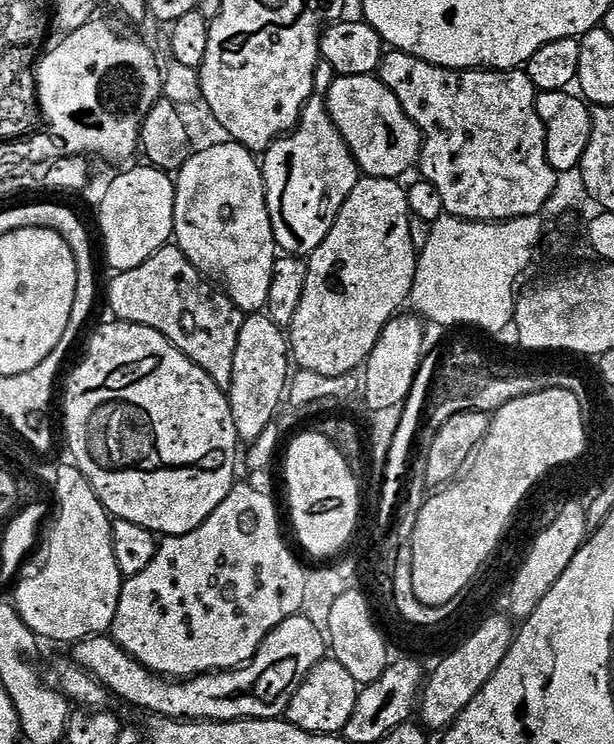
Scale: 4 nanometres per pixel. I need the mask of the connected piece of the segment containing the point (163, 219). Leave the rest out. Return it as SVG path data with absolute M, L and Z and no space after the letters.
M141 164L118 175L100 202L100 228L111 271L140 266L173 239L175 179L160 168Z

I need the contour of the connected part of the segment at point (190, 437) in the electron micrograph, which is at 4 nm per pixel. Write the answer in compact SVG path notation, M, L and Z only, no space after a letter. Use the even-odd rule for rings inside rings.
M111 323L102 325L89 338L84 361L73 370L72 377L68 380L68 389L64 392L64 432L68 435L68 448L73 456L71 459L98 494L109 517L134 522L164 538L193 532L198 526L202 526L202 522L206 522L206 518L210 518L210 514L214 514L214 510L218 510L218 506L222 506L238 480L236 447L241 447L242 441L234 426L234 414L230 410L225 389L218 387L197 364L186 358L186 354L178 351L165 336L158 334L158 330L150 330L141 324Z

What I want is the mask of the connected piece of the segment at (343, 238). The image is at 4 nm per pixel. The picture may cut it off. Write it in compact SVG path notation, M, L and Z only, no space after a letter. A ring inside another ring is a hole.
M364 176L350 190L350 198L338 210L330 234L307 257L306 290L302 290L302 302L298 302L294 322L286 332L290 356L297 369L322 376L340 376L355 373L367 361L384 327L412 295L418 259L418 244L412 241L412 224L408 194L400 180Z

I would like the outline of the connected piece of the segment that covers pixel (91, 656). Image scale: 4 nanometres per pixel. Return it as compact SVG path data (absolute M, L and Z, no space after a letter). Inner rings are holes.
M297 614L286 618L258 646L254 658L239 668L229 668L226 672L210 672L191 678L165 678L157 676L146 666L142 666L122 646L118 646L111 635L92 636L75 645L75 663L85 668L89 674L107 688L113 697L118 696L136 708L145 708L152 716L168 716L171 720L278 720L287 713L290 698L302 686L302 682L326 658L326 636L321 628L314 626L310 618Z

